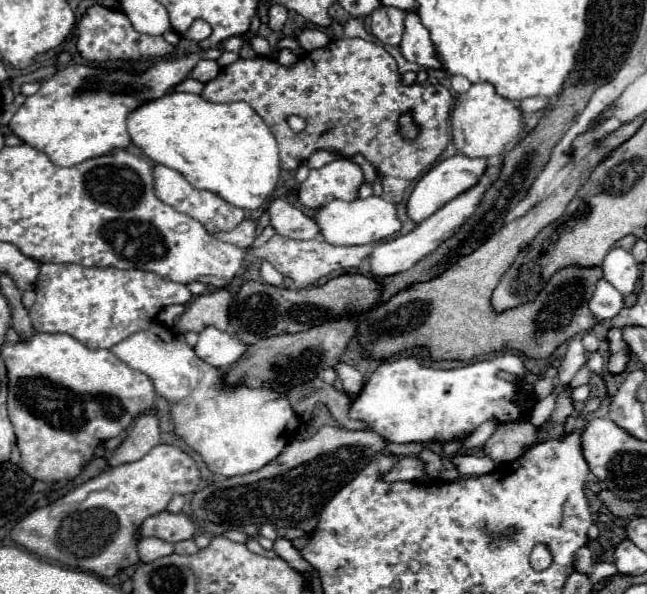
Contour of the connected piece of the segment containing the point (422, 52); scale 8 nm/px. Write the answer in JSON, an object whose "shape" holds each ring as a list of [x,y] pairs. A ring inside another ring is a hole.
{"shape":[[[405,12],[405,32],[403,32],[403,40],[399,48],[401,48],[401,54],[409,62],[415,62],[427,68],[441,68],[433,42],[429,38],[429,32],[421,24],[415,12]]]}

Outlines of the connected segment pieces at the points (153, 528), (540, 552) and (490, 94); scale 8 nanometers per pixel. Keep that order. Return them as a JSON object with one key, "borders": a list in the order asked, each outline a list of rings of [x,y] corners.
{"borders":[[[[161,512],[161,514],[149,516],[141,524],[139,532],[141,532],[141,538],[159,538],[159,540],[175,544],[175,542],[193,538],[195,524],[185,514]]],[[[543,544],[535,546],[533,552],[531,552],[531,566],[533,566],[535,570],[545,570],[549,564],[551,564],[551,554],[549,554],[549,550],[547,550]]],[[[487,82],[473,84],[465,94],[457,96],[455,108],[451,114],[453,124],[453,144],[457,150],[471,158],[491,158],[501,156],[511,140],[517,140],[521,134],[521,112],[517,106],[495,92]]]]}

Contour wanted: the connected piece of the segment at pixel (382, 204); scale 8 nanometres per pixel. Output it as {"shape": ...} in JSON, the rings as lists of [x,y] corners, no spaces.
{"shape":[[[371,196],[371,198],[357,198],[353,202],[343,202],[343,200],[333,200],[329,204],[323,204],[315,210],[311,216],[319,224],[319,232],[323,240],[335,246],[359,246],[359,244],[371,244],[379,242],[383,238],[389,238],[391,234],[399,232],[401,222],[395,216],[395,204],[383,200],[381,196]]]}

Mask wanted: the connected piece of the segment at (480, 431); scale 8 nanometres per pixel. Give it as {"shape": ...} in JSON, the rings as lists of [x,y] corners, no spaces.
{"shape":[[[487,420],[485,424],[481,424],[473,434],[469,434],[469,438],[465,440],[465,448],[479,448],[479,446],[483,446],[487,440],[489,440],[489,436],[497,430],[497,426],[499,426],[499,422],[497,420]]]}

